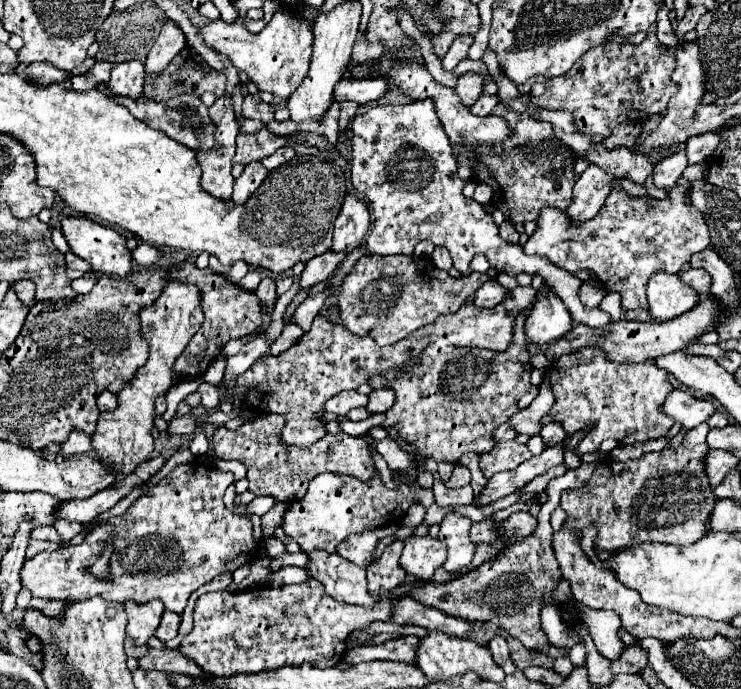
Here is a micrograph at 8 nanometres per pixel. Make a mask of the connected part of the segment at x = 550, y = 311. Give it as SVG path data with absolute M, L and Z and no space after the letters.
M543 291L525 321L525 337L535 345L545 345L561 339L571 329L573 321L565 303L553 291Z

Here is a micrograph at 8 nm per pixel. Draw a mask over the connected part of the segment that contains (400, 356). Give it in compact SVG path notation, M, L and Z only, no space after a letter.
M317 315L313 321L313 327L309 333L305 333L293 347L289 347L285 353L279 357L261 357L257 359L251 369L243 375L239 375L237 385L235 385L235 401L241 405L247 405L251 411L267 409L271 413L281 413L287 419L287 427L283 429L283 441L287 445L299 445L299 447L309 447L315 441L319 441L327 431L325 423L317 419L319 413L323 413L323 403L331 397L337 395L343 389L357 389L361 383L369 379L369 375L381 375L385 369L395 369L401 363L407 361L407 339L401 339L399 343L379 347L375 341L359 335L351 335L343 325L333 325L325 317Z

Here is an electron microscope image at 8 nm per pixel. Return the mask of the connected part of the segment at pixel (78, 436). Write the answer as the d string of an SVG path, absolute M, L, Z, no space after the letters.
M73 431L69 435L69 439L63 443L61 455L71 457L71 455L81 455L81 453L91 453L91 435L81 433L81 431Z

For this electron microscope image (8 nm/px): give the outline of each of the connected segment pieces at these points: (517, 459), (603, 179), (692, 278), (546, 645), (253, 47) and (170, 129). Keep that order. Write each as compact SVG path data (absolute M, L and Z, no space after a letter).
M499 441L489 453L479 455L479 469L485 479L491 479L495 473L511 471L531 457L533 455L527 445L521 445L517 441Z
M591 163L575 183L575 199L567 207L567 215L575 221L593 219L613 189L611 181L615 181L615 175Z
M689 269L685 273L681 273L681 279L695 287L695 291L699 291L703 297L709 293L709 287L711 287L711 275L705 271L705 269Z
M581 463L581 467L567 471L565 475L553 479L547 487L547 503L541 505L539 511L539 527L535 529L535 533L531 537L527 537L523 543L515 543L509 549L505 549L495 561L487 561L481 567L477 567L475 571L469 571L467 575L445 583L445 585L437 585L437 583L427 583L421 587L415 587L415 595L411 595L413 599L421 601L423 605L435 607L451 617L457 619L465 619L465 621L473 621L473 623L493 623L499 629L505 629L511 637L515 637L517 641L521 641L527 649L531 651L541 651L551 655L553 659L569 655L567 649L557 649L549 643L545 631L541 629L541 607L543 605L555 605L559 607L559 615L563 623L575 623L579 621L575 609L561 605L559 601L555 601L551 595L557 589L561 577L559 571L559 563L555 559L553 547L551 547L551 523L549 517L553 513L555 507L559 507L559 495L565 489L579 489L583 487L583 483L587 483L587 479L593 475L595 467L599 467L599 463Z
M279 9L277 15L273 15L271 23L265 25L265 29L257 35L249 33L241 19L237 19L235 23L225 23L223 19L219 19L199 29L205 43L217 53L225 53L239 71L255 81L259 91L289 99L291 93L307 77L313 49L313 29L311 25L307 25L307 21L301 21L283 9Z
M179 95L169 101L161 101L161 103L151 101L147 97L139 97L137 101L133 101L133 99L115 99L115 101L123 103L123 107L127 107L135 119L149 123L149 127L167 133L167 137L175 139L177 143L181 143L193 151L211 151L219 145L215 141L215 123L211 129L211 117L199 95Z

